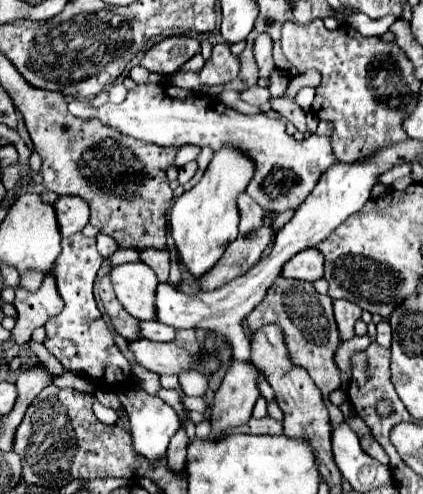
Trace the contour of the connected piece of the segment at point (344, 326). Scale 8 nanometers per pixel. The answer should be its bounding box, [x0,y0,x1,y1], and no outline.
[334,301,362,341]

